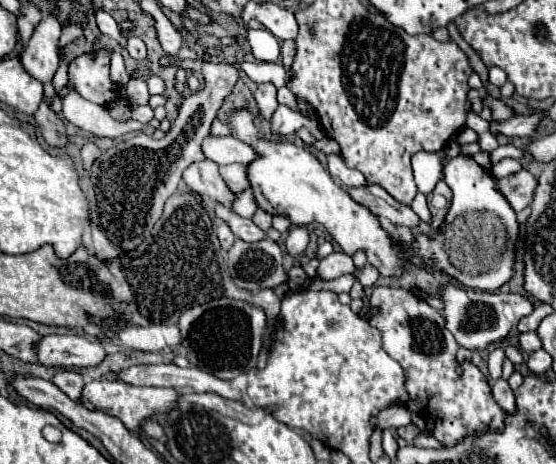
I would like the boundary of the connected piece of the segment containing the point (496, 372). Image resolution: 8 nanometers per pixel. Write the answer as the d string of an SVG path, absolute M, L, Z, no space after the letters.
M495 348L495 350L489 354L489 374L491 374L493 380L497 380L497 378L501 376L503 360L505 360L505 350L503 350L503 348Z

